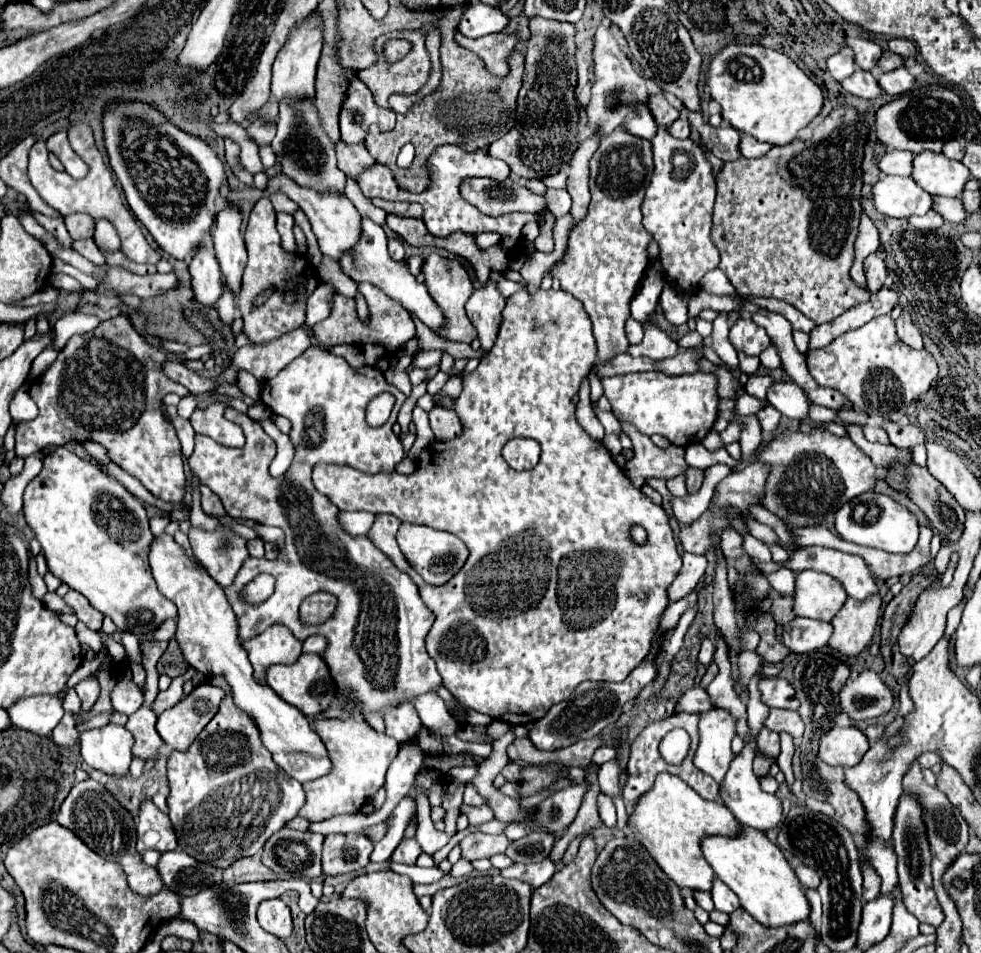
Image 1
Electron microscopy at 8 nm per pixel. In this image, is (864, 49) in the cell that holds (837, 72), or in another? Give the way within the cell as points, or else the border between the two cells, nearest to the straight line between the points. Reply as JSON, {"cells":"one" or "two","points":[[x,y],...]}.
{"cells":"two","points":[[846,45],[849,46],[851,50],[853,50],[854,59],[857,66]]}

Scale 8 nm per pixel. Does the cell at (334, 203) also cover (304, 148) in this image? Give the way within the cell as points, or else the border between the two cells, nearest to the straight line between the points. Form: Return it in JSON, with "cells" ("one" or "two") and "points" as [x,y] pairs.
{"cells":"two","points":[[281,173],[288,176],[295,184],[306,189],[316,190],[320,194],[328,192],[344,194]]}

